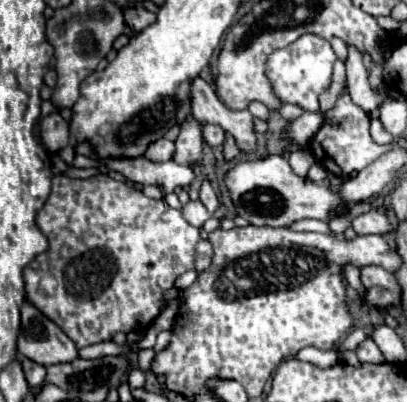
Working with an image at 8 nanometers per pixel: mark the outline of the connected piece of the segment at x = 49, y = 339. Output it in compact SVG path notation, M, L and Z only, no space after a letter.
M30 302L22 306L18 352L42 366L64 364L78 358L76 344Z

